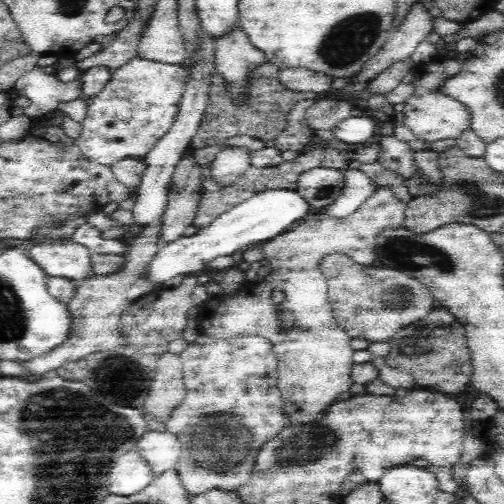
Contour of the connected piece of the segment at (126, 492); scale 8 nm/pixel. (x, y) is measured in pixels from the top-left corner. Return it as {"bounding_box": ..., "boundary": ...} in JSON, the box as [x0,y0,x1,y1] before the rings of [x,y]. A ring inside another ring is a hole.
{"bounding_box":[108,450,152,496],"boundary":[[[128,450],[120,456],[108,474],[108,488],[112,496],[136,496],[152,484],[152,468],[138,450]]]}

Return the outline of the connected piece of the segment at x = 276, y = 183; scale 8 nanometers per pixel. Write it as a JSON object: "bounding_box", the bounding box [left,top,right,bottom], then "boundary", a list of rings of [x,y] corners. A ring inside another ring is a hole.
{"bounding_box":[194,148,348,230],"boundary":[[[318,148],[318,150],[308,150],[308,152],[300,154],[292,162],[280,162],[278,166],[272,166],[272,168],[254,168],[254,166],[250,166],[244,172],[244,176],[236,184],[232,184],[228,188],[220,188],[214,182],[210,182],[208,178],[204,178],[202,180],[202,194],[200,194],[198,212],[196,212],[196,218],[194,218],[194,226],[198,226],[200,230],[208,228],[218,216],[222,216],[224,212],[236,208],[238,204],[246,202],[248,198],[258,196],[260,192],[266,192],[266,190],[296,190],[300,174],[310,170],[310,168],[318,168],[318,166],[324,166],[324,168],[346,168],[348,166],[348,154],[344,154],[340,150],[334,150],[334,148]]]}

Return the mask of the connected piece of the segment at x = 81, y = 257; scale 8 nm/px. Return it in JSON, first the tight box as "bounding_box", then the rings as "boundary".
{"bounding_box":[24,242,94,282],"boundary":[[[50,242],[40,246],[24,248],[28,258],[48,276],[48,278],[66,278],[72,282],[82,282],[94,272],[90,268],[90,250],[84,244],[72,242]]]}

